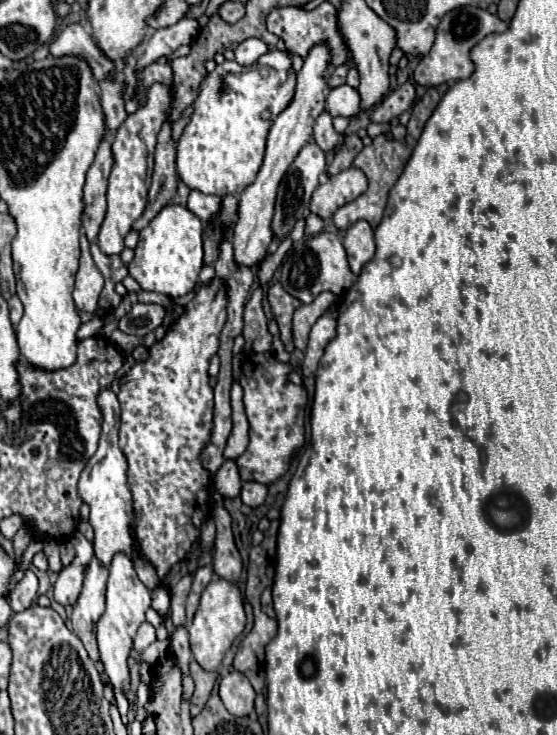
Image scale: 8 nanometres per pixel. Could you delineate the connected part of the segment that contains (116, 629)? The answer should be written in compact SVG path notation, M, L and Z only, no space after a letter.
M118 552L110 564L110 576L108 576L108 588L106 588L106 610L102 618L98 618L96 638L98 638L98 650L100 650L100 660L104 664L104 672L110 676L110 682L118 686L122 692L130 690L126 660L132 648L132 638L138 626L144 622L144 612L150 608L150 602L152 602L152 590L142 586L142 582L138 582L138 574L134 570L132 560L126 554Z

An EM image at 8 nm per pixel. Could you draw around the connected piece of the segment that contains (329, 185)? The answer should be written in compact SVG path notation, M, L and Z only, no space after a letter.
M358 168L344 170L336 176L326 178L314 190L310 200L310 212L318 214L322 220L328 220L340 206L358 198L366 188L368 188L368 182L362 170Z

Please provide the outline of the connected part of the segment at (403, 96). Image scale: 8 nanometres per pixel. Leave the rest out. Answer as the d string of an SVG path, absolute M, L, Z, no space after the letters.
M410 82L402 84L398 90L386 94L382 98L380 104L376 104L370 112L370 122L376 122L376 124L388 124L392 118L400 116L402 112L406 112L412 102L414 102L414 86Z

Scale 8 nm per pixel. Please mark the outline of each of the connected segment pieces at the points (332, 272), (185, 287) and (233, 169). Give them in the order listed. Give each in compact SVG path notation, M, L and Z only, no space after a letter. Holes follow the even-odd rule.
M320 232L312 238L294 242L292 250L284 258L284 264L280 270L280 282L290 296L298 298L304 304L310 304L324 290L342 294L356 282L356 276L348 268L346 250L342 246L342 240L332 232Z
M180 204L164 206L140 232L136 256L128 264L130 276L144 290L166 294L172 300L192 292L198 282L198 274L204 258L202 230L204 230L202 222L186 206Z
M270 50L252 66L240 66L236 60L224 60L212 72L208 72L194 100L194 112L190 116L190 122L186 124L176 146L176 170L182 182L192 190L218 196L240 194L248 184L252 184L264 160L268 130L276 120L276 116L292 100L294 86L296 86L296 74L292 72L292 60L288 52L280 50ZM262 70L266 70L268 74L264 76Z

